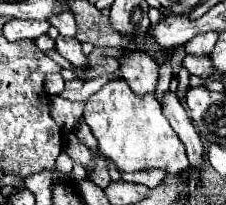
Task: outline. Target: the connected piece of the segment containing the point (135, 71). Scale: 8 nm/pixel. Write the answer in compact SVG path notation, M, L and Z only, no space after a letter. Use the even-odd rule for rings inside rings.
M125 49L125 53L121 55L121 65L119 65L119 75L125 77L125 81L129 83L129 87L137 93L137 95L147 95L147 93L155 93L157 87L157 63L153 61L153 57L149 57L143 51L133 51L133 49Z

